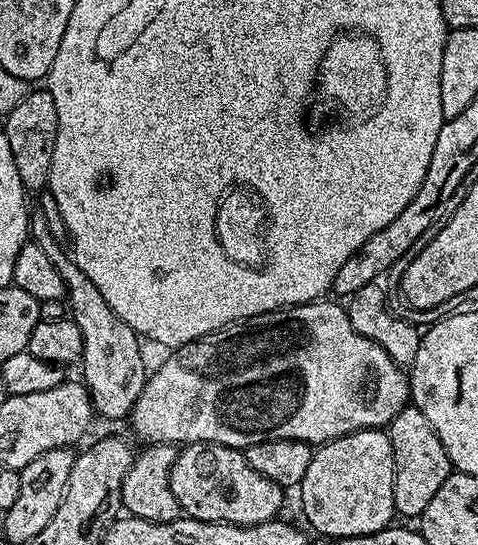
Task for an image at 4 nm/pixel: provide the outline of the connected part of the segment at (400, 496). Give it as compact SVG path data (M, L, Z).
M407 406L392 418L388 426L390 441L392 442L392 458L394 459L394 481L392 482L392 498L394 510L399 517L421 517L424 510L428 510L428 502L436 495L436 490L444 486L444 482L452 471L450 459L440 446L440 438L436 438L436 430L424 418L419 408Z

